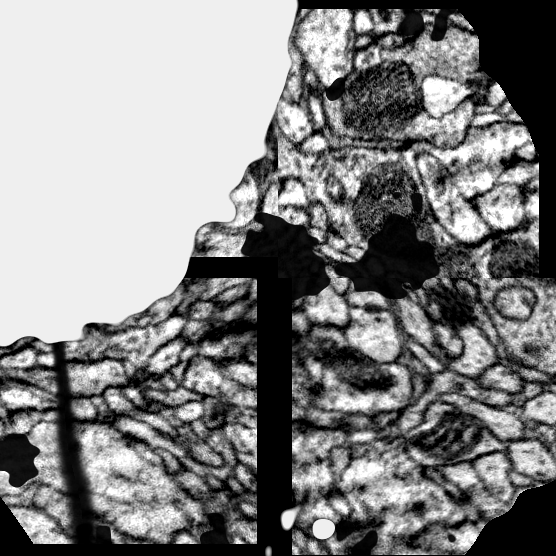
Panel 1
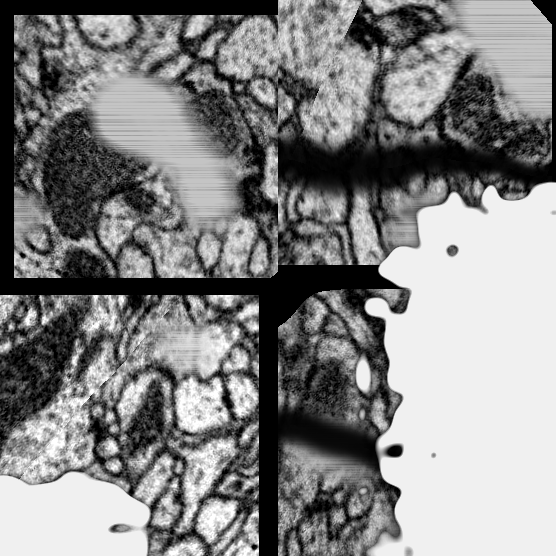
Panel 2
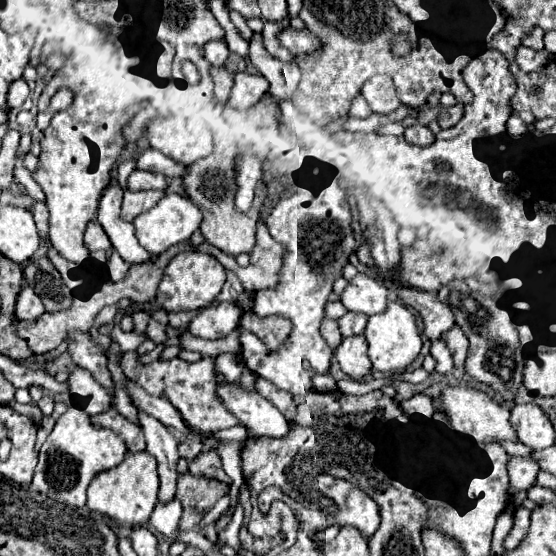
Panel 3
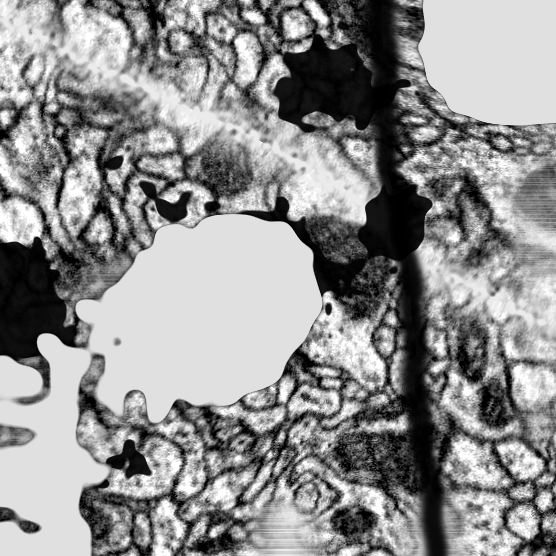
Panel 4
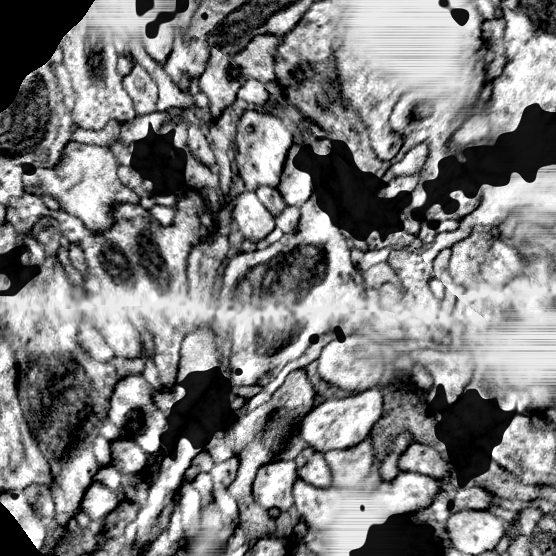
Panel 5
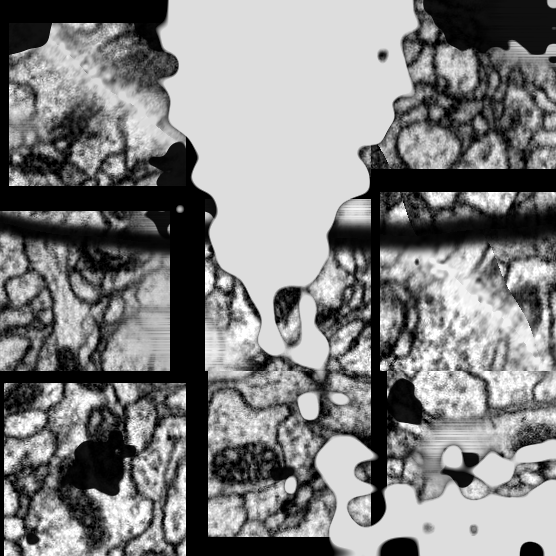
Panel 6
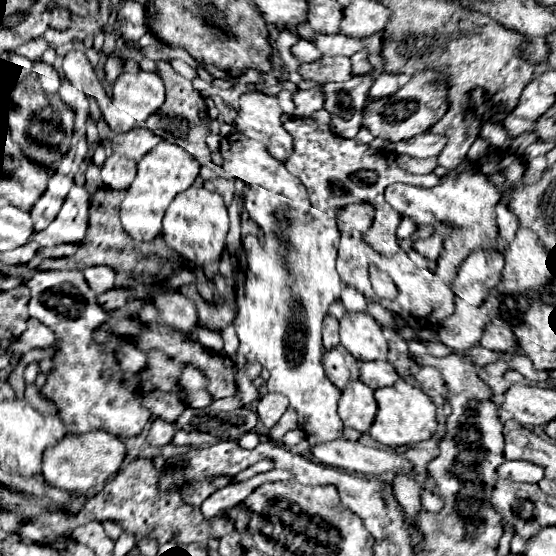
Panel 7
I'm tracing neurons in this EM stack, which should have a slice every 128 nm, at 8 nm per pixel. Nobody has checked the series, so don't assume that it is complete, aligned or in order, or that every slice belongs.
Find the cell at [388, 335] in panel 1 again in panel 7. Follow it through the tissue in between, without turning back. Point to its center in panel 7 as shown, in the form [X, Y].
[407, 419]

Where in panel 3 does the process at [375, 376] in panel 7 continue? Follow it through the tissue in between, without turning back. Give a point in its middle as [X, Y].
[353, 323]

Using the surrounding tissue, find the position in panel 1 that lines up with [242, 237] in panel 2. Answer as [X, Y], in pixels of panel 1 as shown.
[481, 82]

